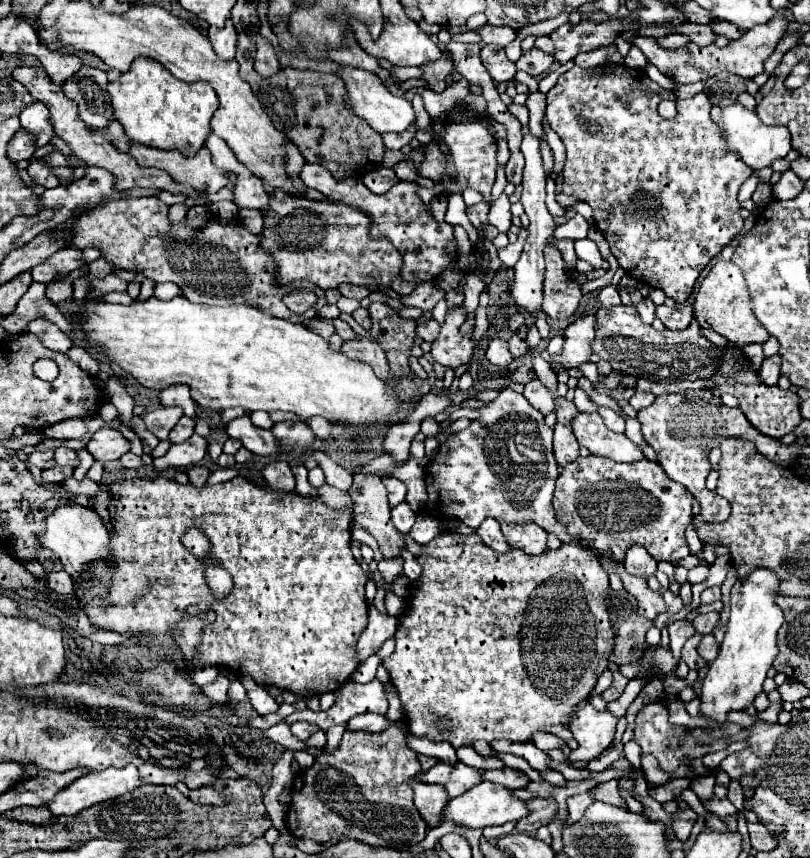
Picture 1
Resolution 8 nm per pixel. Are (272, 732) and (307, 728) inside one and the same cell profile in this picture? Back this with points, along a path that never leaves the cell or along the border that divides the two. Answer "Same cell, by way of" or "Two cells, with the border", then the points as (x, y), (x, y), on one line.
Two cells, with the border (290, 726), (290, 730), (293, 732), (293, 735), (305, 741)

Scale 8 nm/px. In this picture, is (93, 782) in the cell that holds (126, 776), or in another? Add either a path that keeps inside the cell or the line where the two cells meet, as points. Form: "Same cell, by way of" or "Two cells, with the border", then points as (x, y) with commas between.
Same cell, by way of (109, 784)

